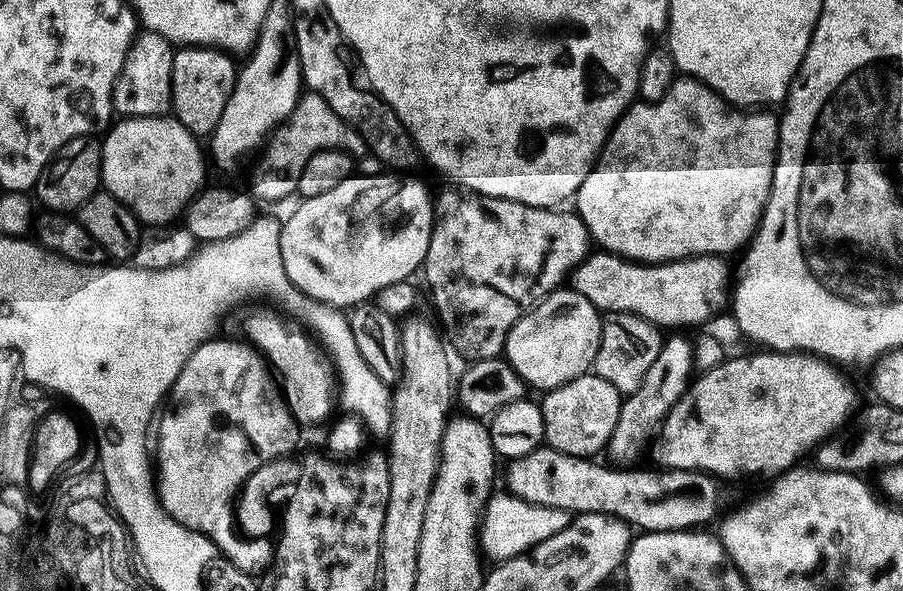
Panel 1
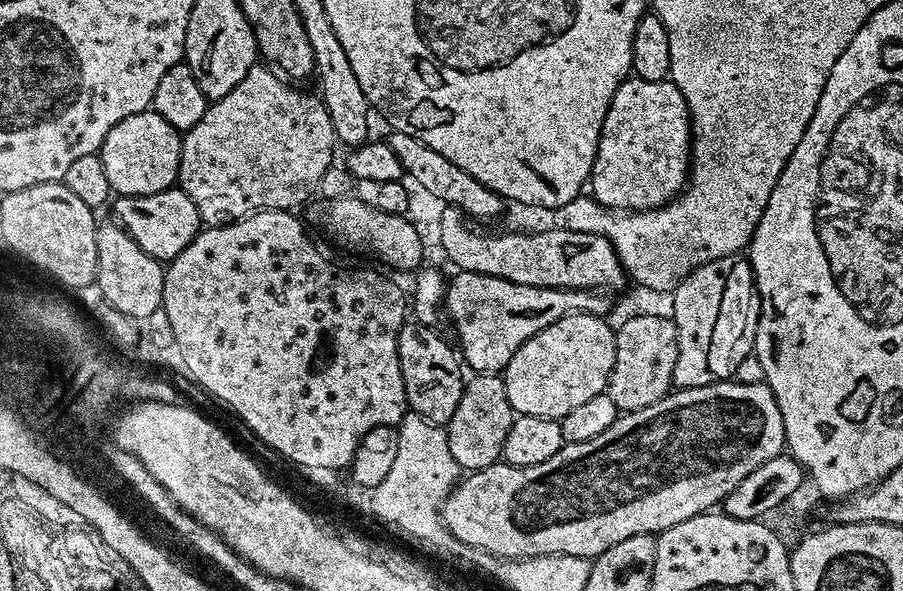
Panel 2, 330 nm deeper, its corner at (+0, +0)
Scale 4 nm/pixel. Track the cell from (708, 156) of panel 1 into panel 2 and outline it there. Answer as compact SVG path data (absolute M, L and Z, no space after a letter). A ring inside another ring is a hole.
M626 79L618 86L602 122L590 195L603 208L617 213L661 208L684 191L691 155L692 118L678 86L671 79L658 82Z

